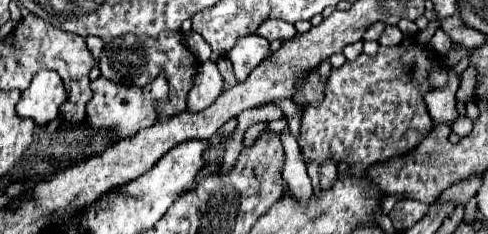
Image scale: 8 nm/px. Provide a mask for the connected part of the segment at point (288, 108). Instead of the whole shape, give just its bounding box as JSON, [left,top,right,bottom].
[274,99,303,118]

